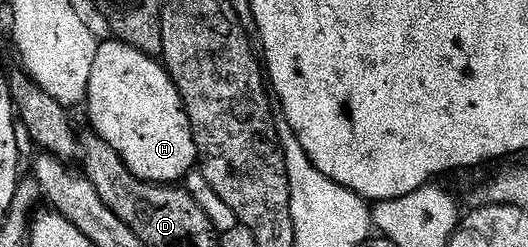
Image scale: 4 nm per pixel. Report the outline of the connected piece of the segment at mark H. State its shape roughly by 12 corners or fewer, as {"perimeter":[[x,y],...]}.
{"perimeter":[[98,46],[84,109],[142,181],[173,185],[198,148],[161,60]]}

